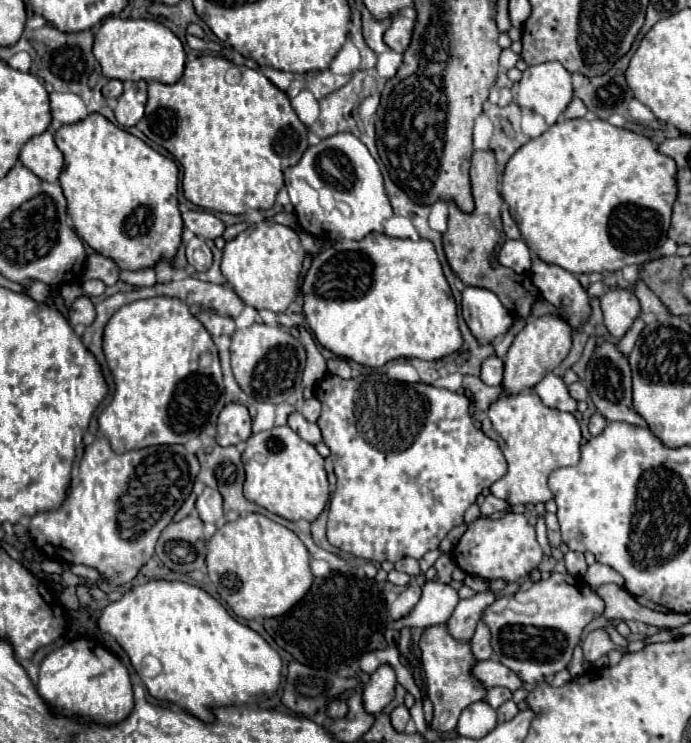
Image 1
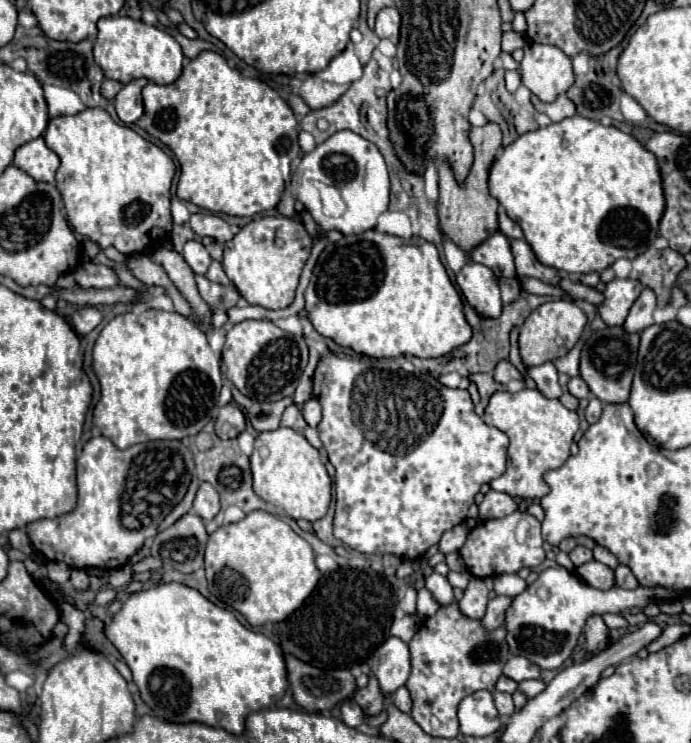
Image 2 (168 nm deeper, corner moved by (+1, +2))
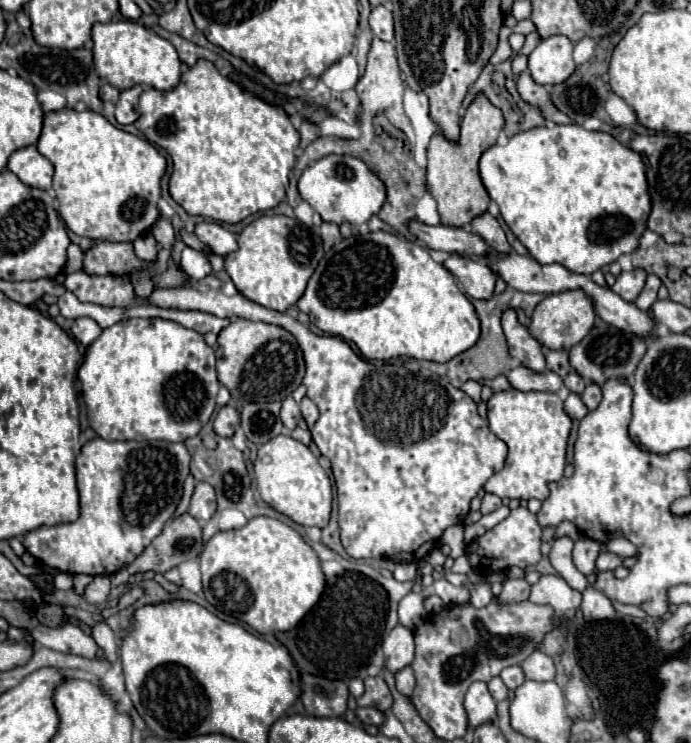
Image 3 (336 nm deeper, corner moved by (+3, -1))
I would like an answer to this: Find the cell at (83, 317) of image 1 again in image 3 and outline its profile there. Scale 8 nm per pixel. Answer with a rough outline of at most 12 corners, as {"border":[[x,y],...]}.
{"border":[[77,318],[69,332],[89,346],[103,330],[93,318]]}

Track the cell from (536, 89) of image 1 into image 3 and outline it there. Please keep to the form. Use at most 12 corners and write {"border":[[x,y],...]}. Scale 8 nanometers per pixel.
{"border":[[541,40],[529,54],[537,84],[565,82],[575,72],[573,42]]}

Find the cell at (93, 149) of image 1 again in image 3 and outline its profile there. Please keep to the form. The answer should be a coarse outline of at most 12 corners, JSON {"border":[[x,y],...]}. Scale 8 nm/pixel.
{"border":[[93,110],[47,112],[59,214],[133,242],[167,160]]}

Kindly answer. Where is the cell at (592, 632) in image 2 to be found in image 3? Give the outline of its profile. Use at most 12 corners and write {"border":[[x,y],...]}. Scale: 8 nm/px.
{"border":[[587,586],[581,604],[583,618],[615,618],[613,602],[595,586]]}

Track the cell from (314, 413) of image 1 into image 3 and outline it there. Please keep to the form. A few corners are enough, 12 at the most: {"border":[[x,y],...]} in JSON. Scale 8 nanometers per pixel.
{"border":[[307,396],[301,400],[301,412],[307,426],[313,428],[319,410]]}

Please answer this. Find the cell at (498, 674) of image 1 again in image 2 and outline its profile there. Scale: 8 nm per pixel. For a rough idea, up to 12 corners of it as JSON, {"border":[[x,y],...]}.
{"border":[[515,655],[503,673],[515,681],[539,679],[539,665]]}

